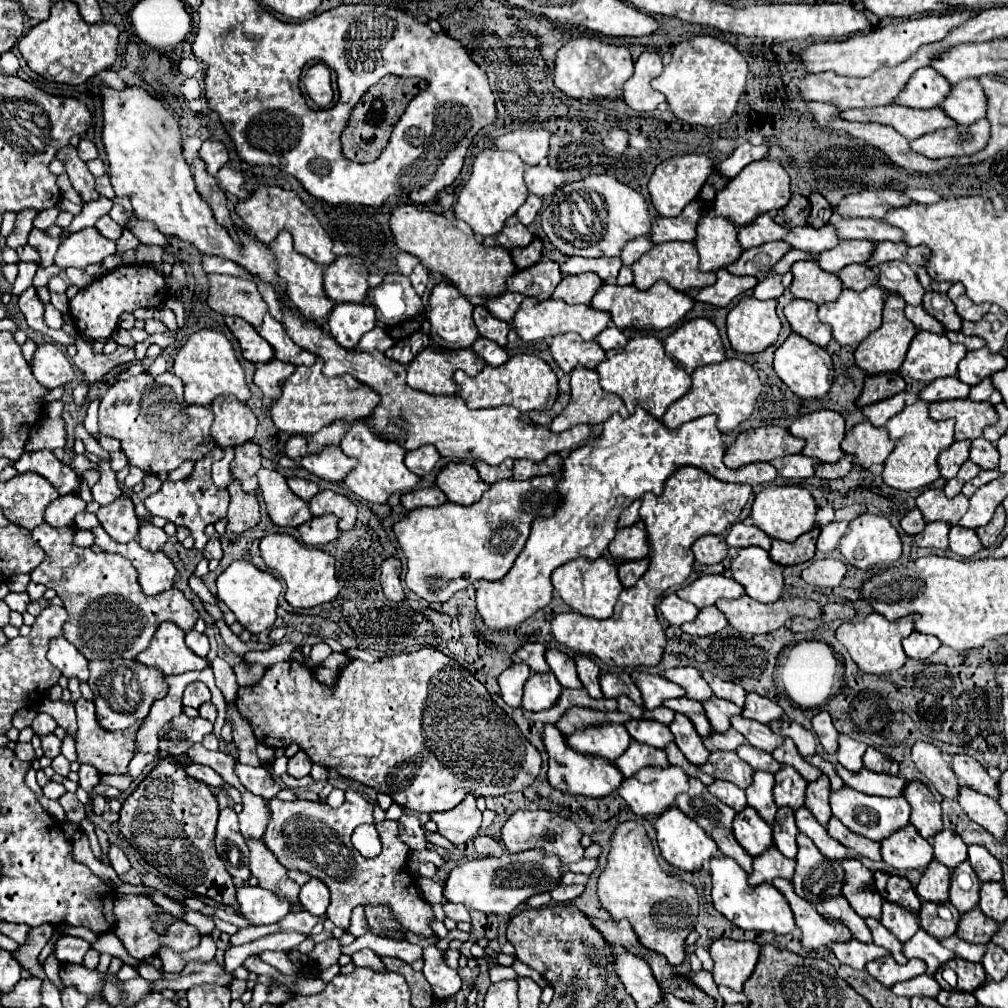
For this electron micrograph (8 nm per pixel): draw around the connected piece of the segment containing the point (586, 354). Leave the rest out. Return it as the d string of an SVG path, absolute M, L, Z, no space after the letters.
M577 333L557 335L547 345L553 361L565 373L571 373L575 367L595 369L597 363L605 361L605 351L597 345L597 341L585 341Z

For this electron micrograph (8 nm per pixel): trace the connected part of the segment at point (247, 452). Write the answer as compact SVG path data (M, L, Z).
M245 443L241 447L235 447L235 459L231 465L231 475L241 483L241 489L245 493L253 493L257 489L257 477L255 473L261 469L261 455L259 447L255 443Z

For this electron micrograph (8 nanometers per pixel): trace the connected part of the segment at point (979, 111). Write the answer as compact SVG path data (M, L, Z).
M965 79L957 85L951 85L949 97L941 103L941 109L947 117L951 117L955 123L969 125L985 117L987 103L985 93L977 79Z

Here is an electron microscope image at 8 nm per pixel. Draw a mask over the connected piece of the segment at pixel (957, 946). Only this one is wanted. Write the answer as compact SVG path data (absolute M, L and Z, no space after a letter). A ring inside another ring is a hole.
M957 935L945 937L945 939L941 941L941 945L947 947L947 949L951 949L957 957L961 957L961 959L965 959L965 961L971 961L971 963L979 963L979 961L983 959L983 955L985 955L985 945L967 943L967 941L963 941L961 937L957 937Z

